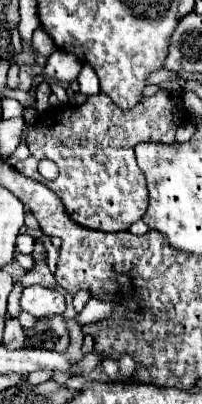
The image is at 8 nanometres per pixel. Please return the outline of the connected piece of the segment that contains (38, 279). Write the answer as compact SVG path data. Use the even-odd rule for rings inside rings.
M37 240L34 244L32 257L34 259L34 267L31 272L27 272L22 276L17 283L29 287L31 285L42 285L49 289L55 288L55 278L50 272L45 261L45 247L40 240Z

